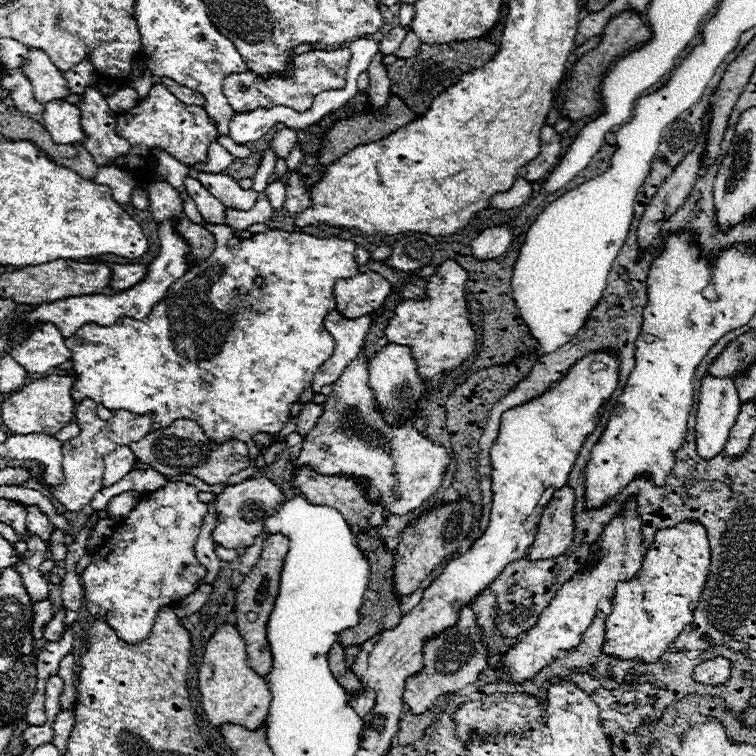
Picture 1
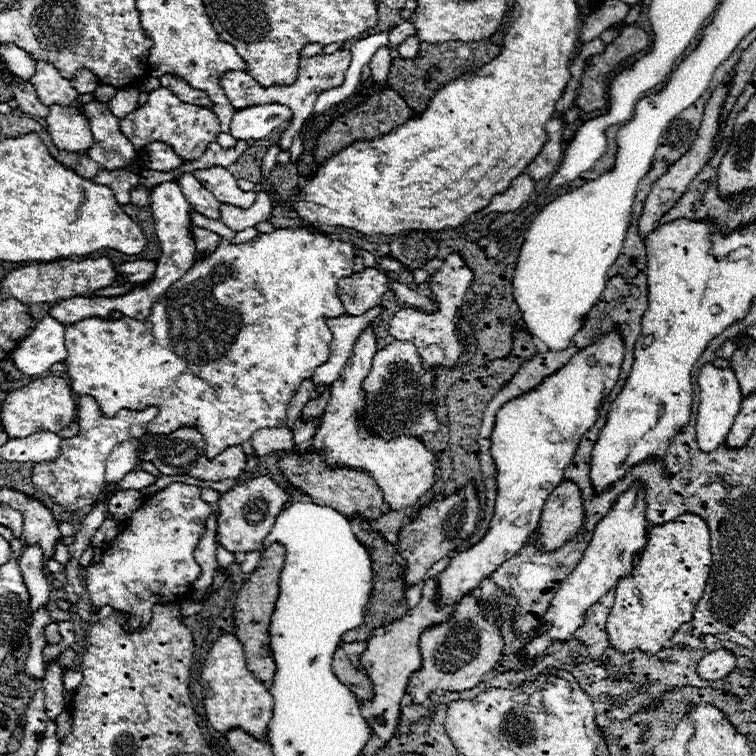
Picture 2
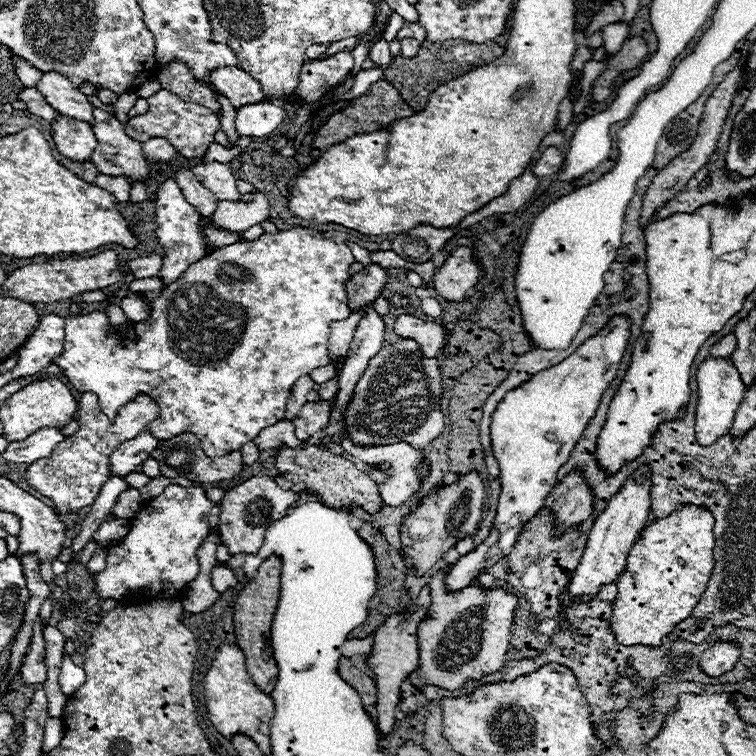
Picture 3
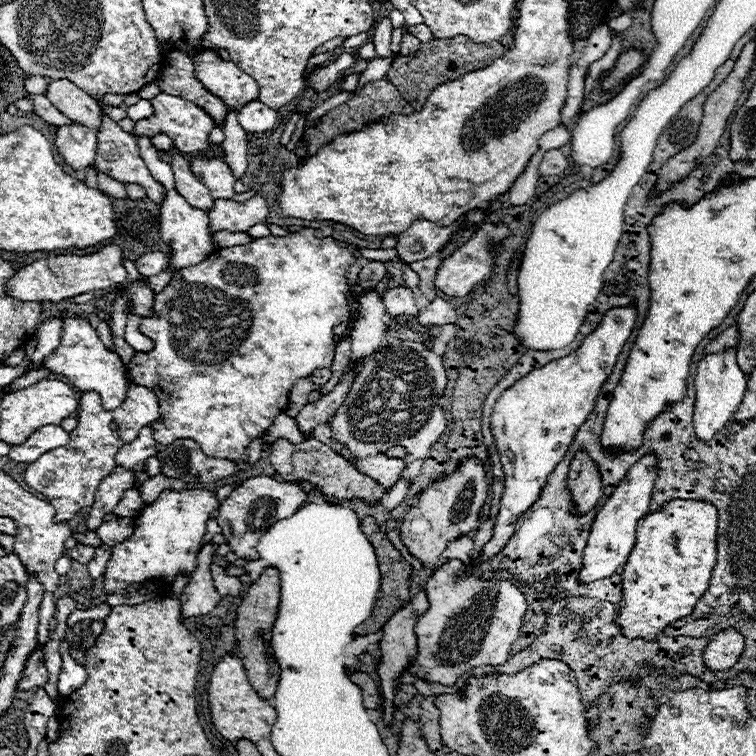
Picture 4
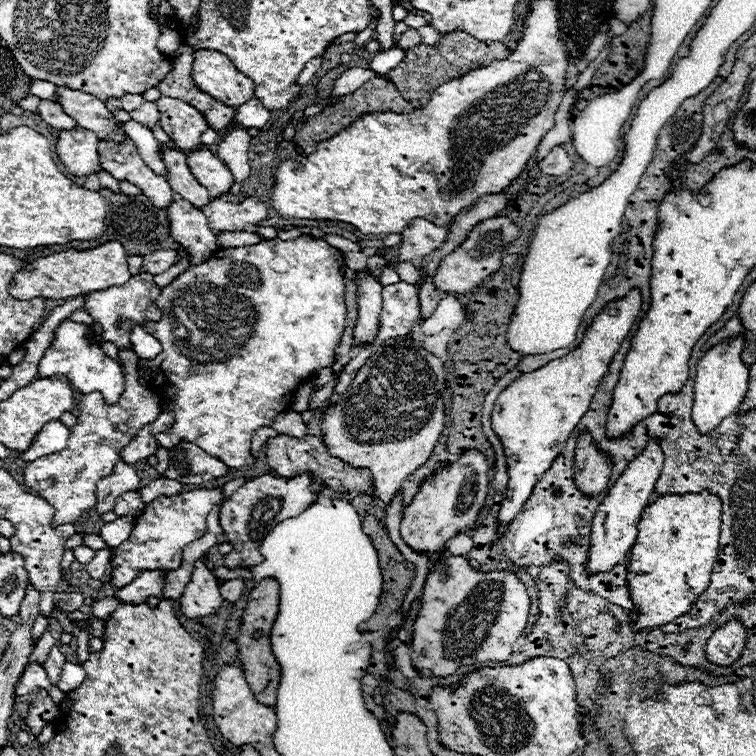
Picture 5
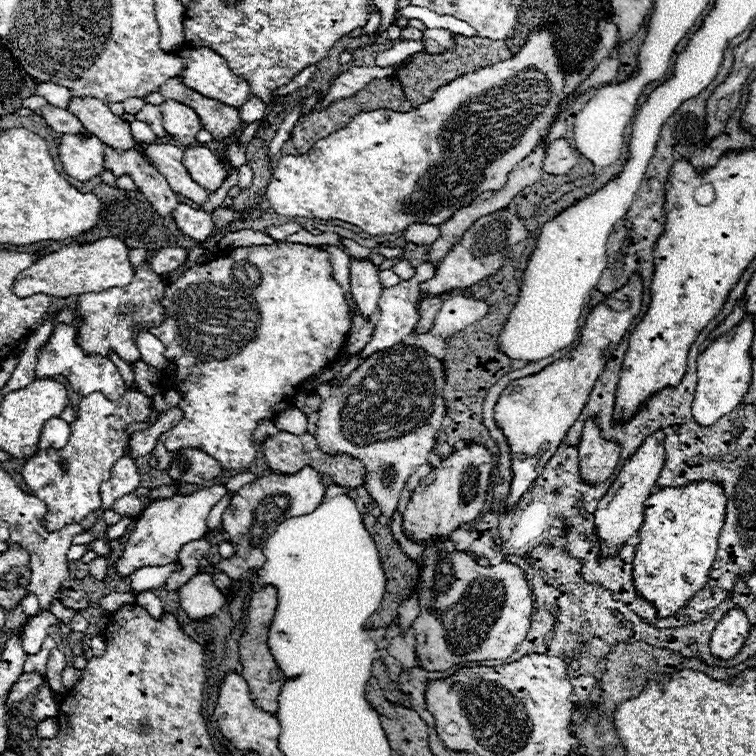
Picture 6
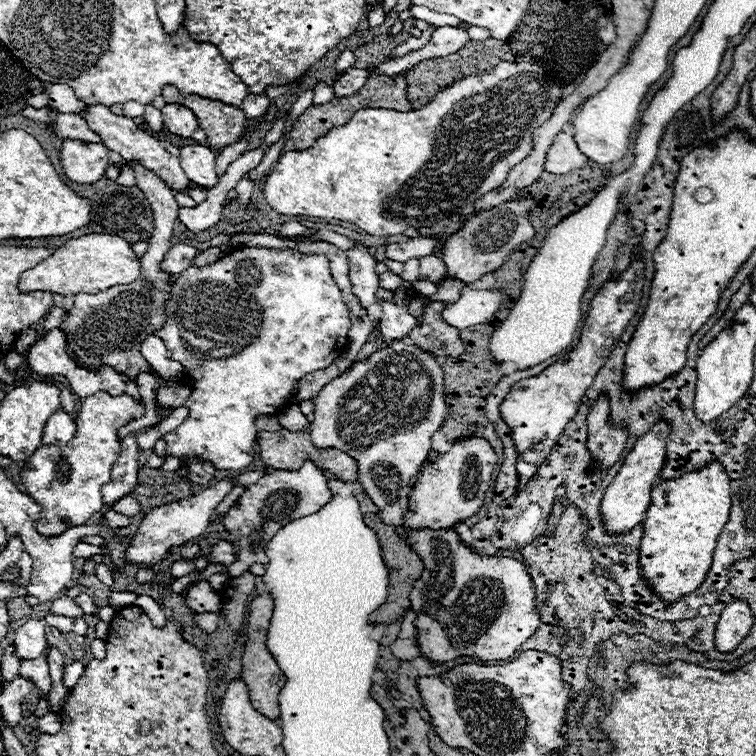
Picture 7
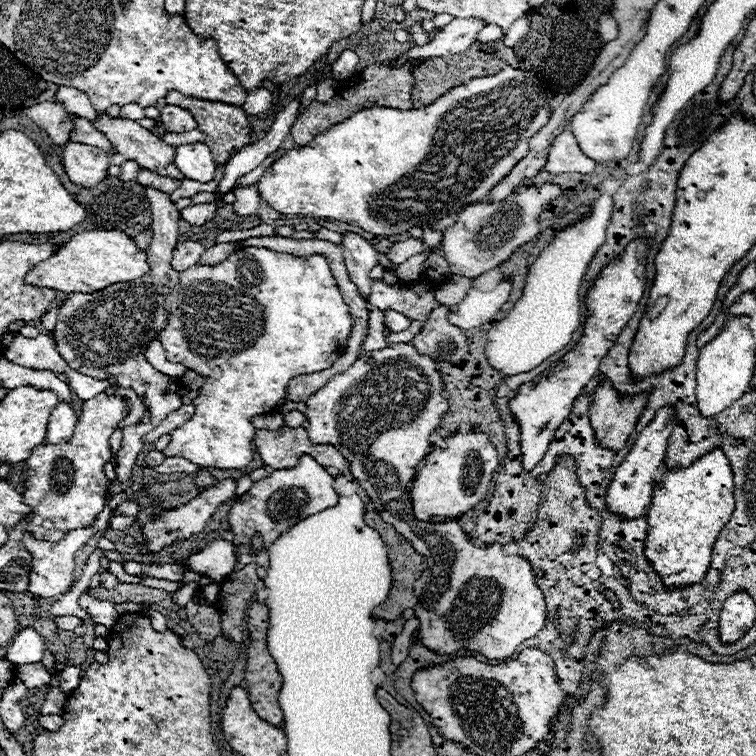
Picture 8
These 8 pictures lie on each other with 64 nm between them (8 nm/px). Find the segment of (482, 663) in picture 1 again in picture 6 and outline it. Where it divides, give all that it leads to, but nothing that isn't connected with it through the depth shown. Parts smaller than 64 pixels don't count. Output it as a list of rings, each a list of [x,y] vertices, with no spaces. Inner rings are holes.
[[[436,540],[428,544],[424,552],[424,564],[422,580],[418,584],[420,616],[412,622],[418,664],[428,672],[444,672],[462,662],[510,658],[516,646],[526,638],[532,624],[532,592],[524,572],[510,562],[500,562],[498,566],[480,566],[470,554],[456,552],[450,540]]]

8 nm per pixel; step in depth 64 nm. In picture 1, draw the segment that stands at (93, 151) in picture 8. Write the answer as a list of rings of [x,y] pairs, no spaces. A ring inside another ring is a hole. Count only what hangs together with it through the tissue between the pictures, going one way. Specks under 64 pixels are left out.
[[[52,100],[44,104],[44,128],[50,132],[56,144],[84,142],[84,130],[80,124],[80,110],[64,100]]]

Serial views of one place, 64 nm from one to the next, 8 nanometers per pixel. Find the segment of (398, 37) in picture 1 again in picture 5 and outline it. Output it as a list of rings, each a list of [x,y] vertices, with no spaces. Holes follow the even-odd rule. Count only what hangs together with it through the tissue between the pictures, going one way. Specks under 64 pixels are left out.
[[[422,26],[422,28],[418,28],[418,34],[420,34],[422,44],[428,44],[428,46],[434,46],[434,42],[440,42],[440,40],[442,40],[442,34],[436,32],[432,26]]]

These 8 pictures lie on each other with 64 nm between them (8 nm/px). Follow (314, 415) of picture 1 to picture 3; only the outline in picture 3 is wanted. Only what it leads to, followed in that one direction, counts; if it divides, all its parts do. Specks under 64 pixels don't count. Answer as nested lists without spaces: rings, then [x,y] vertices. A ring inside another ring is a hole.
[[[332,378],[330,382],[326,382],[326,384],[322,384],[320,386],[320,400],[332,400],[334,398],[334,394],[336,394],[336,388],[338,388],[338,378]]]

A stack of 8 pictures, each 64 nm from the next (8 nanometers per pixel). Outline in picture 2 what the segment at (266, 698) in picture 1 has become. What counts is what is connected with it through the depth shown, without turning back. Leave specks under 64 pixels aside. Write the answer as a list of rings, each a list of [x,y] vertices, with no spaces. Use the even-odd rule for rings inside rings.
[[[224,632],[212,644],[208,658],[202,666],[200,686],[206,696],[206,700],[204,700],[206,716],[218,732],[226,732],[230,728],[242,728],[256,738],[266,734],[268,722],[272,718],[272,694],[268,692],[266,684],[256,680],[254,674],[246,668],[244,648],[238,642],[236,634]]]

